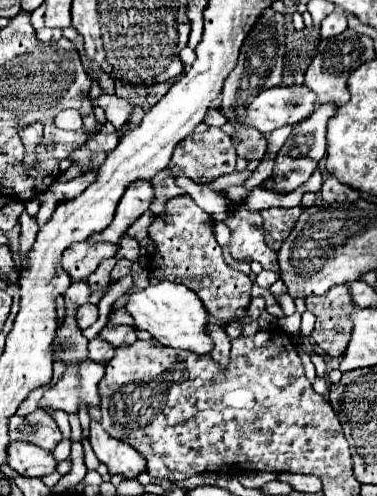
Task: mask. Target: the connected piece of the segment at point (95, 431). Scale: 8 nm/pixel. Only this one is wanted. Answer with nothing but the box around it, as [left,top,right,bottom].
[91,422,147,480]

